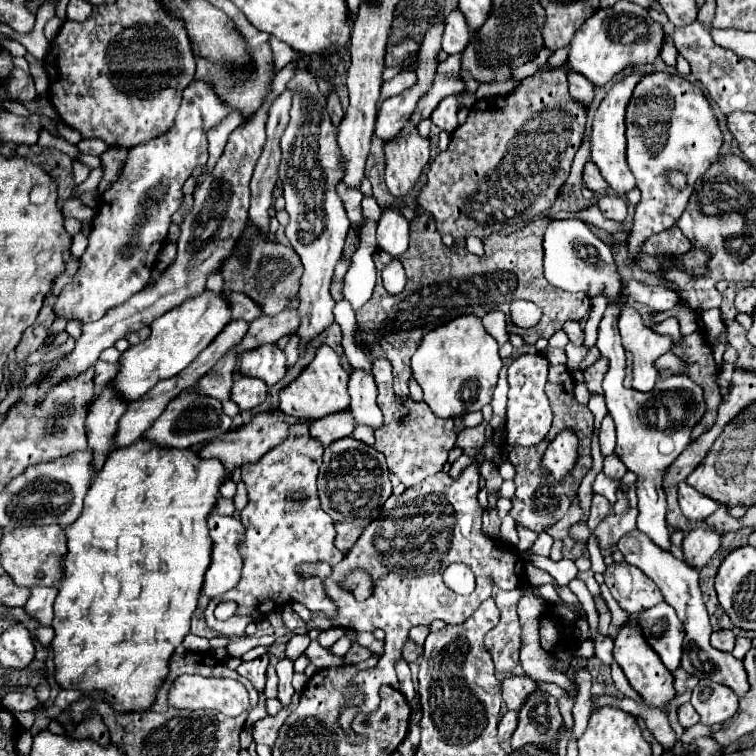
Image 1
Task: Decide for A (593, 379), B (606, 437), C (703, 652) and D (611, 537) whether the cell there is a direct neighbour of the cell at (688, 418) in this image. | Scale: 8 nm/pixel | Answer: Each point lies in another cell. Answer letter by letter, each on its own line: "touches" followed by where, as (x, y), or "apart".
A: touches (606, 372)
B: touches (615, 430)
C: touches (656, 545)
D: touches (636, 517)

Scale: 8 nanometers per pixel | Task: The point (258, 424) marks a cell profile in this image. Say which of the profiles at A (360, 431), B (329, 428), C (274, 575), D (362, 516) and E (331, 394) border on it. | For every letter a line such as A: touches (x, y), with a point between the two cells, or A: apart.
A: apart
B: apart
C: touches (269, 450)
D: apart
E: touches (282, 411)

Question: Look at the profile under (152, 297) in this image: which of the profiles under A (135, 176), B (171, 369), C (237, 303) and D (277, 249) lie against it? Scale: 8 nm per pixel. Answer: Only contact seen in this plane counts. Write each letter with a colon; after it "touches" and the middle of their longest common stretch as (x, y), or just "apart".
A: touches (115, 306)
B: touches (176, 306)
C: apart
D: touches (233, 245)

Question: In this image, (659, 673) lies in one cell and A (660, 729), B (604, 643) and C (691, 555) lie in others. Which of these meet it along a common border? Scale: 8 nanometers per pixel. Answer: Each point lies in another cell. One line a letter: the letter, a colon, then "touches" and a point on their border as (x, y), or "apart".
A: touches (652, 707)
B: touches (613, 649)
C: apart

